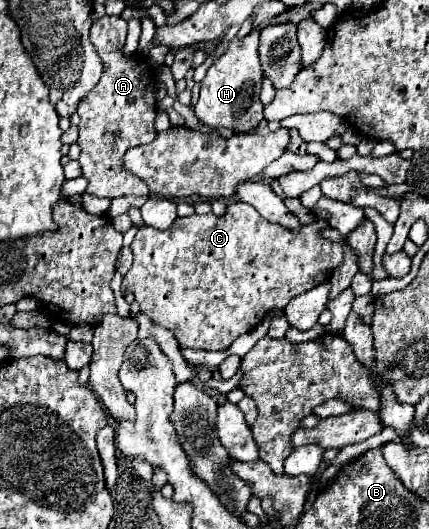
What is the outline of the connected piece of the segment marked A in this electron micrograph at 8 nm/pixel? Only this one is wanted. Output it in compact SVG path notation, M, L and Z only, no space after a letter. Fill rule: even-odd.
M102 16L94 20L90 28L90 40L96 46L96 52L104 64L102 76L78 104L80 116L80 168L82 176L88 180L86 194L98 198L120 198L120 196L148 196L148 186L134 174L122 168L122 156L128 148L146 144L156 136L154 130L154 116L156 116L156 70L148 60L140 58L126 58L122 54L122 46L126 40L126 20L120 16ZM150 72L150 82L148 82Z

